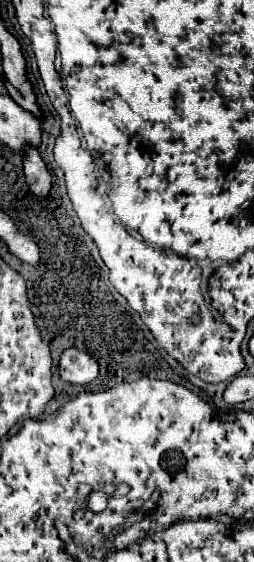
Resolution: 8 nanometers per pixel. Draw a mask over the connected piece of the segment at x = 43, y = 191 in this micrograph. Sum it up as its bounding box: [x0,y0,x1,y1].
[23,147,51,197]

